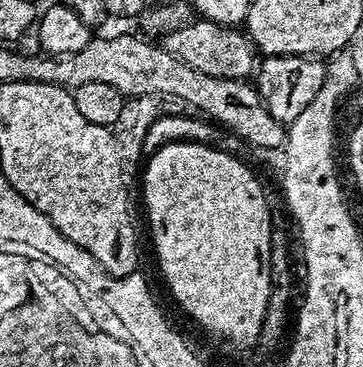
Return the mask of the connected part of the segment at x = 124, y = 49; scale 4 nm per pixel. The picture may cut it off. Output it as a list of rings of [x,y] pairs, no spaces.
[[[116,35],[113,39],[89,38],[86,49],[80,49],[74,55],[58,57],[58,79],[52,82],[55,87],[74,89],[78,85],[86,85],[90,81],[103,81],[106,85],[114,85],[125,97],[161,91],[176,93],[186,97],[187,101],[203,106],[203,114],[215,121],[224,115],[224,101],[227,99],[244,99],[244,95],[252,96],[256,92],[251,82],[243,79],[215,79],[191,68],[179,57],[171,55],[159,42],[147,43],[136,35]]]

